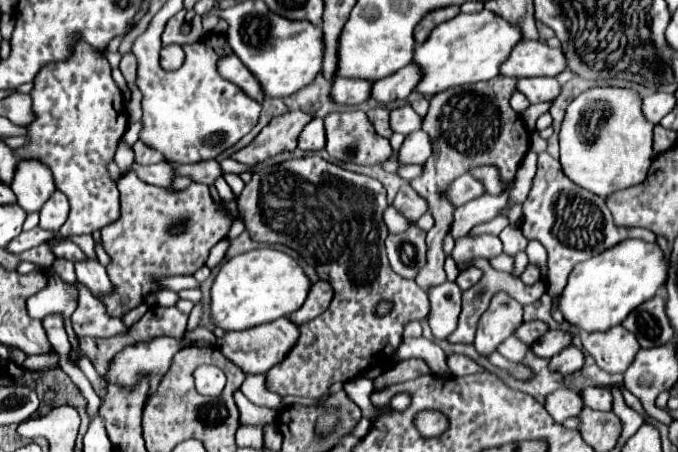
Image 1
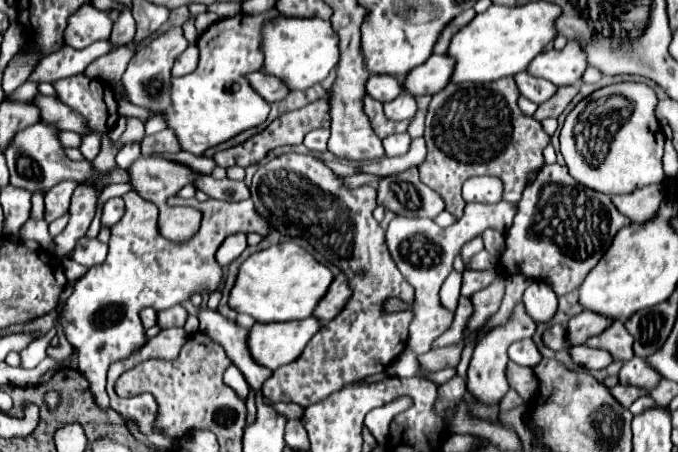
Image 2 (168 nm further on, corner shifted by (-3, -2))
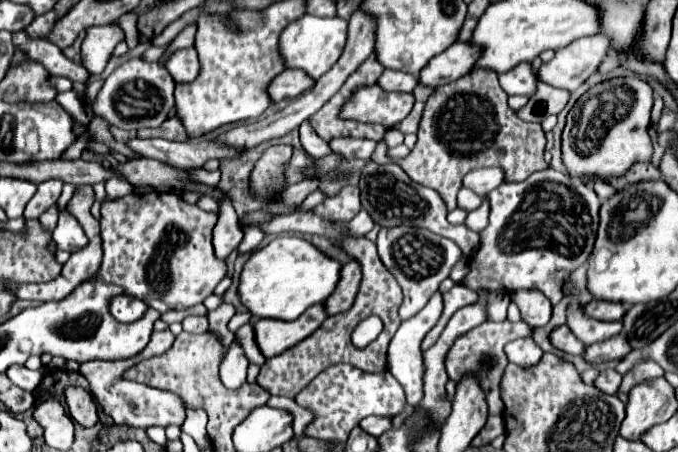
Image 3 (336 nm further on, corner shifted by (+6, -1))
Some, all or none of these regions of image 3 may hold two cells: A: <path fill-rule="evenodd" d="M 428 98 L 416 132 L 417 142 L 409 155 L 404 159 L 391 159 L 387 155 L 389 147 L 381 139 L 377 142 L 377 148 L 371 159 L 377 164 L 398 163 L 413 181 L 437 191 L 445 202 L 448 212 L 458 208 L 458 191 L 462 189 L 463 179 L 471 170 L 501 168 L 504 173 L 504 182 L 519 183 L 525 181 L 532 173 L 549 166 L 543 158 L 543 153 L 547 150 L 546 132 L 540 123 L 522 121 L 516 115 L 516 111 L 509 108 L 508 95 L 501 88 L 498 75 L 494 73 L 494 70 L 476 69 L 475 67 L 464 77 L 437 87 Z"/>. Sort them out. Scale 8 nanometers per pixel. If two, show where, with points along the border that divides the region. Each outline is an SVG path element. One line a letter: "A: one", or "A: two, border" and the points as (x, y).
A: one

